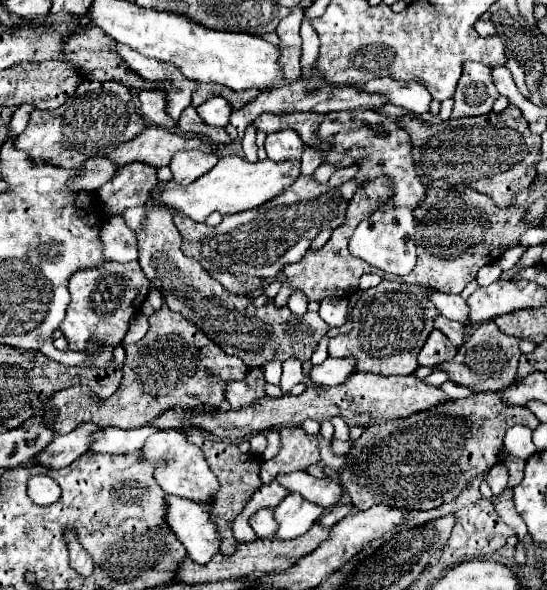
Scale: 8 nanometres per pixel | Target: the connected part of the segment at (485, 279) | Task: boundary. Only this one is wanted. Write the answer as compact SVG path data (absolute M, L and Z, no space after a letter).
M496 263L484 265L484 267L478 271L476 281L478 281L478 285L490 285L490 283L494 283L494 281L500 277L500 273L502 273L502 269L500 269Z

